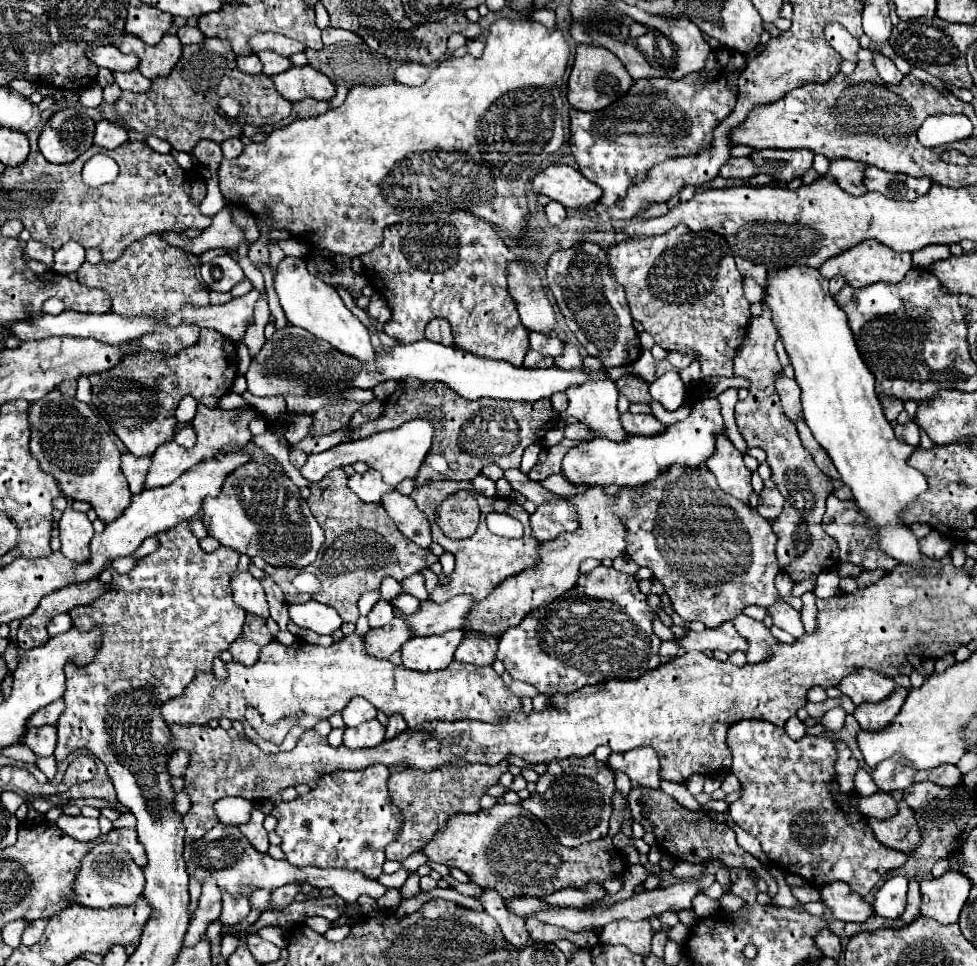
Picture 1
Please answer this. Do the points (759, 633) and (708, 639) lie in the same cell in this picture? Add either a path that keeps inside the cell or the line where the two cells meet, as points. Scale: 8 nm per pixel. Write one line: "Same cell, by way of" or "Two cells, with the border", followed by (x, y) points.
Two cells, with the border (731, 621), (733, 623), (733, 626), (736, 627), (737, 632), (747, 641), (748, 648), (745, 653)

